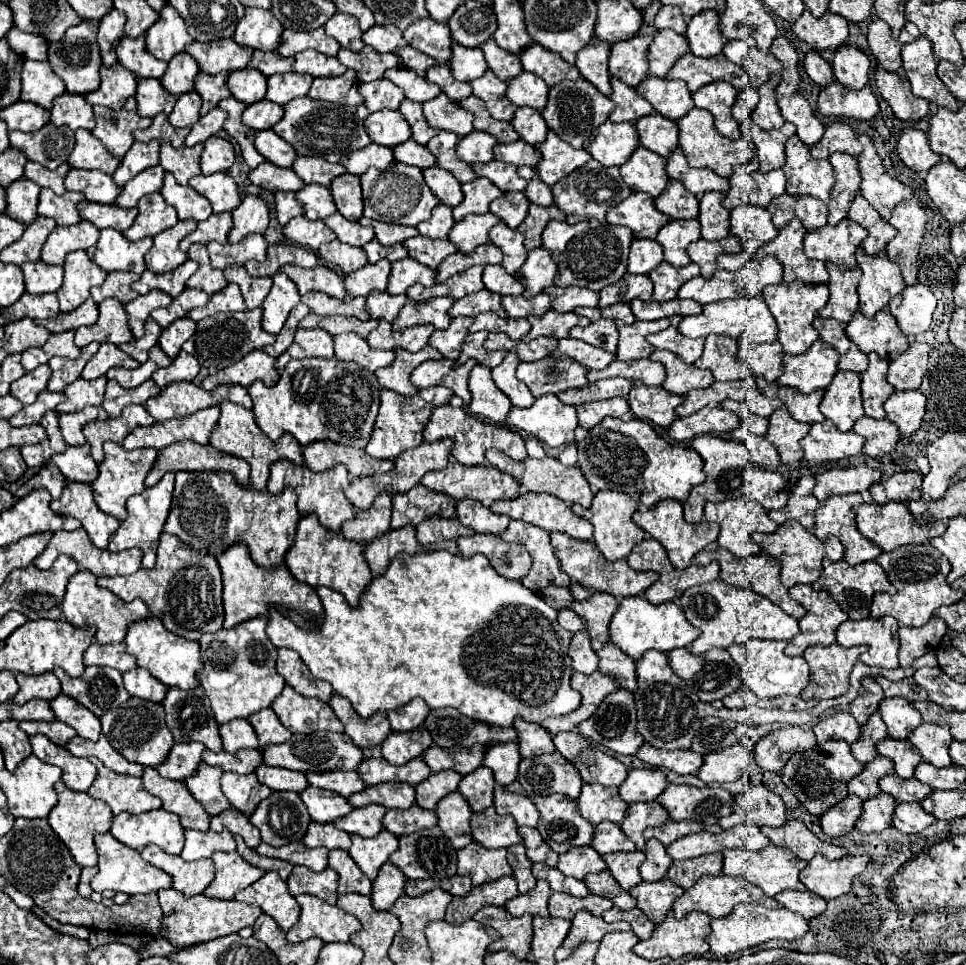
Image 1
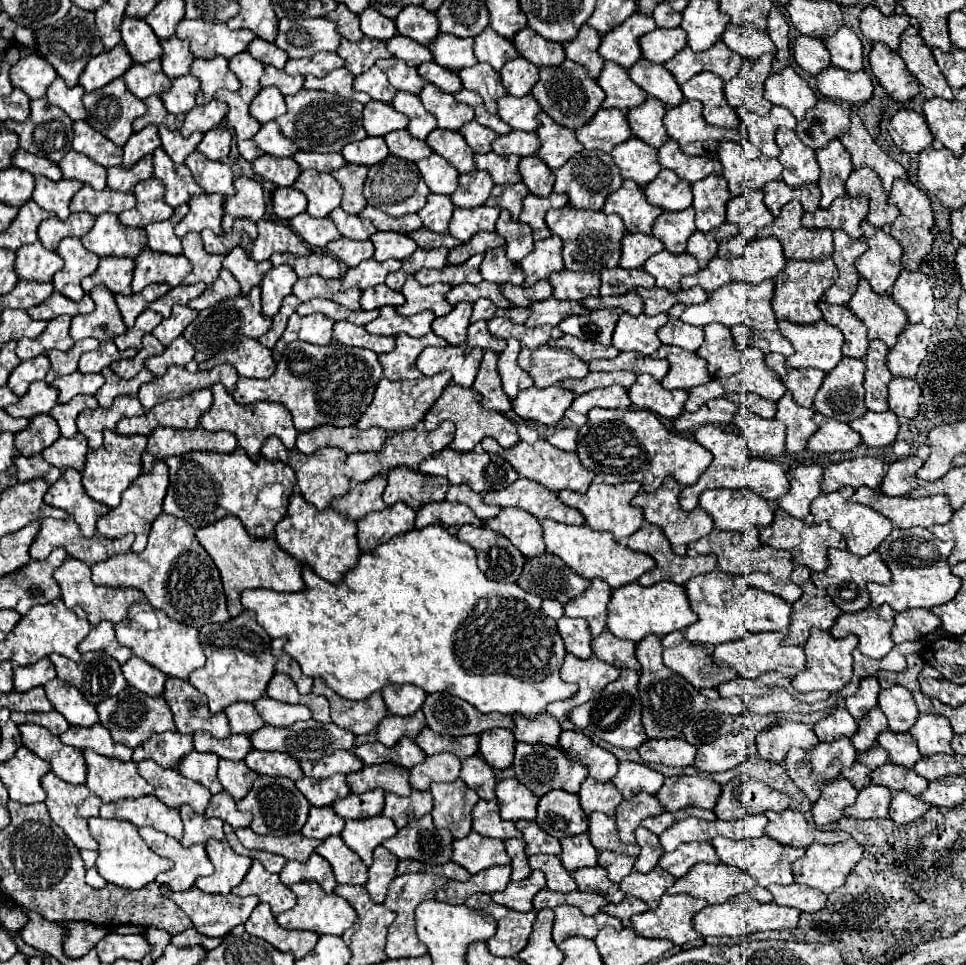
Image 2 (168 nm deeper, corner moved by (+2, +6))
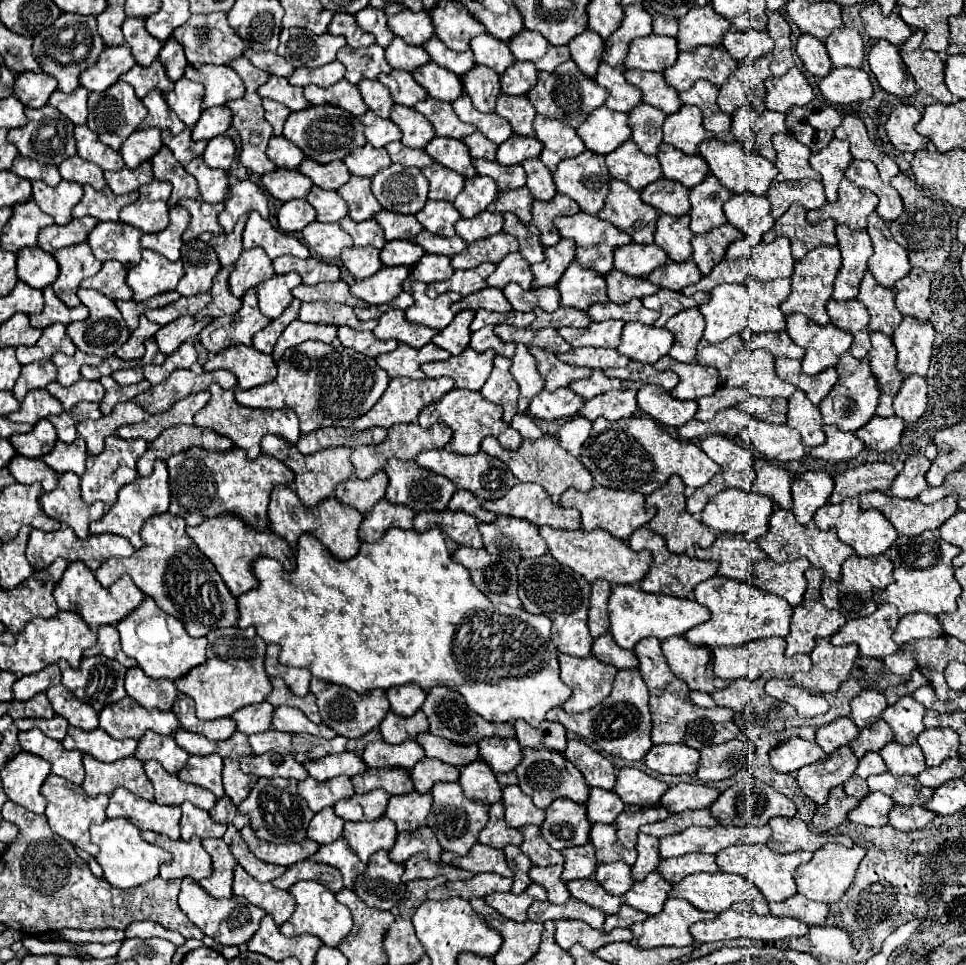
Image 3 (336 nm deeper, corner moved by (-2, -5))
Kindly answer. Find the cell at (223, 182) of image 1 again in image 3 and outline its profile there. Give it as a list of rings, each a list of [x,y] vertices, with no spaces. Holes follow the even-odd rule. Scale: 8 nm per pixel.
[[[202,157],[192,159],[186,165],[186,171],[196,177],[198,187],[200,187],[200,197],[206,203],[220,203],[230,197],[230,181],[228,181],[226,171],[212,169],[212,167],[204,165]]]

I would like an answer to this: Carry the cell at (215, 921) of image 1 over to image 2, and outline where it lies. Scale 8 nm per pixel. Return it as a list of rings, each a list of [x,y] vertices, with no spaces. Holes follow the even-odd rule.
[[[162,886],[162,894],[166,898],[172,898],[190,916],[190,920],[194,922],[196,930],[200,934],[206,934],[206,936],[226,936],[234,926],[244,924],[250,918],[252,910],[260,902],[256,896],[240,898],[240,896],[234,896],[234,894],[228,894],[228,896],[222,896],[222,894],[204,894],[196,886],[192,886],[190,890],[184,890],[184,892],[172,892],[166,886]]]

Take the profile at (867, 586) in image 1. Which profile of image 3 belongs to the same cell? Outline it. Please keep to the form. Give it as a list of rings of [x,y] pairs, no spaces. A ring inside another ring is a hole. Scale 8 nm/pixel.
[[[852,555],[852,557],[848,557],[842,565],[840,583],[830,581],[828,577],[824,577],[824,581],[822,581],[822,603],[824,603],[824,607],[844,613],[846,619],[858,619],[858,617],[872,615],[876,611],[872,593],[876,589],[886,589],[894,581],[892,569],[894,567],[886,555],[876,555],[876,557]]]

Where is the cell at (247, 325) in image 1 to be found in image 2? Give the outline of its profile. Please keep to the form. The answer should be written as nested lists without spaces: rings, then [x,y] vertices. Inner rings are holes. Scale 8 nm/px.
[[[254,286],[246,296],[238,296],[232,300],[222,300],[216,306],[210,306],[198,312],[198,318],[184,330],[184,338],[200,352],[212,356],[224,350],[234,350],[242,338],[260,338],[270,326],[272,320],[260,312],[260,288]]]

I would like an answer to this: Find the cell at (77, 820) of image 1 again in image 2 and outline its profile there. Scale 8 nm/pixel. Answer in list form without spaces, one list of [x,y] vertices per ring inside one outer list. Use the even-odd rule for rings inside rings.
[[[48,772],[42,778],[42,786],[44,786],[44,792],[46,792],[44,804],[48,806],[50,818],[66,832],[66,836],[80,850],[98,850],[98,842],[88,832],[88,818],[90,816],[98,816],[98,810],[102,806],[102,800],[96,794],[92,794],[84,784],[68,784],[68,782],[60,780],[54,772]]]

